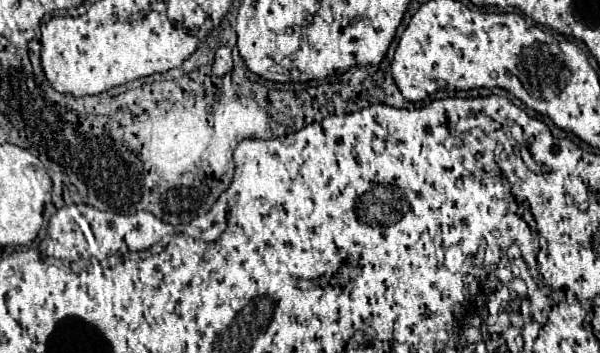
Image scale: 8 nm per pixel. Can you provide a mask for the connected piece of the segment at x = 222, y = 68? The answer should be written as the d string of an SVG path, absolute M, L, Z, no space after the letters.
M221 46L219 50L217 50L217 54L215 54L215 64L213 64L213 72L217 74L217 76L225 76L225 74L229 74L231 72L231 50L229 48L225 48L225 46Z

